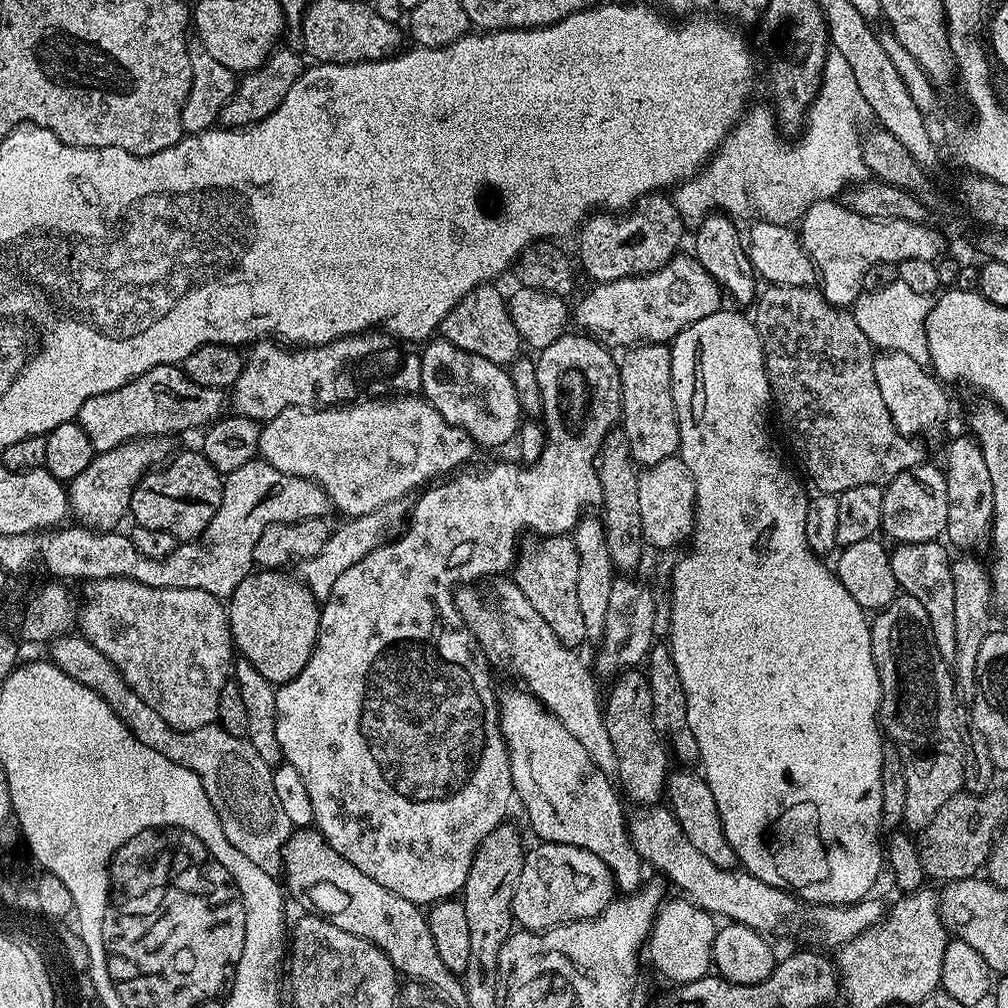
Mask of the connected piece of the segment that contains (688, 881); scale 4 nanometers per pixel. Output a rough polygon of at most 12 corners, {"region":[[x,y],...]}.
{"region":[[671,807],[627,821],[641,861],[713,917],[841,949],[886,904],[805,904],[690,846]]}

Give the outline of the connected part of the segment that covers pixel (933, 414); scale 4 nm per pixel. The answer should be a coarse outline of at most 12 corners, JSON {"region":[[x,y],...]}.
{"region":[[910,354],[872,365],[902,435],[923,437],[948,412],[945,385]]}

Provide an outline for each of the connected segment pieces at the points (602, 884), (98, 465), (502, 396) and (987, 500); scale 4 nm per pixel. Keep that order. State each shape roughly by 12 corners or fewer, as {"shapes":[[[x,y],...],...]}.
{"shapes":[[[537,843],[512,899],[521,929],[594,918],[614,898],[590,850]],[[166,436],[97,452],[68,485],[73,517],[112,530],[138,482],[173,455]],[[433,338],[420,392],[473,445],[522,423],[505,365]],[[971,435],[948,444],[948,531],[987,545],[994,494]]]}

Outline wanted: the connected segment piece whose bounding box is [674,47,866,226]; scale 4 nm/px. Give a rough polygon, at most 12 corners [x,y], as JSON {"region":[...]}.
{"region":[[836,48],[801,140],[754,108],[675,189],[713,210],[792,226],[865,179],[864,99]]}

